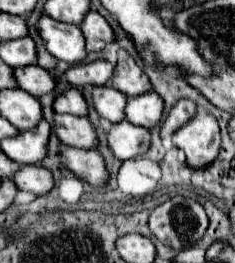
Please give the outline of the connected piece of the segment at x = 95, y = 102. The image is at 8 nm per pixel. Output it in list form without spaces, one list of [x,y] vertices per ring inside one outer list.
[[[94,86],[90,92],[92,106],[96,108],[100,118],[106,118],[110,122],[124,120],[122,108],[126,106],[126,96],[110,86]]]

